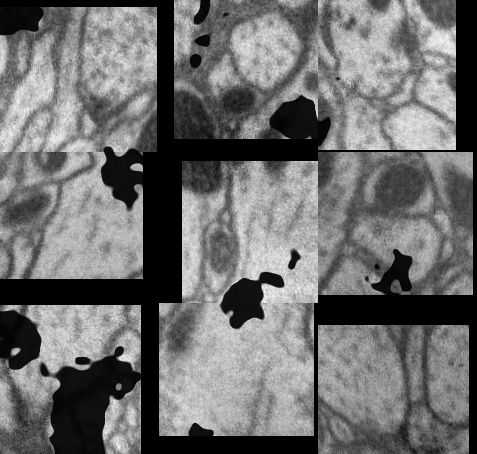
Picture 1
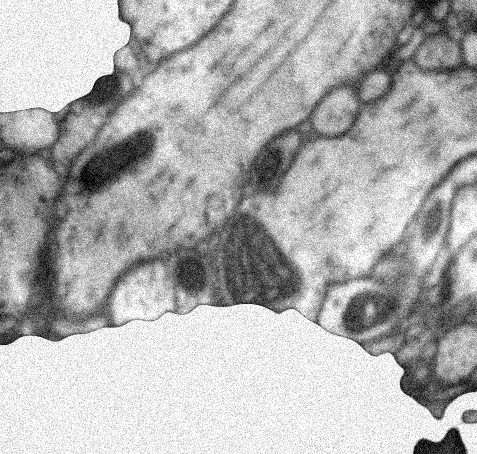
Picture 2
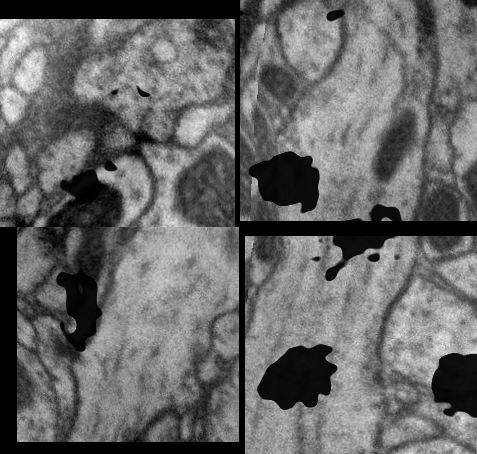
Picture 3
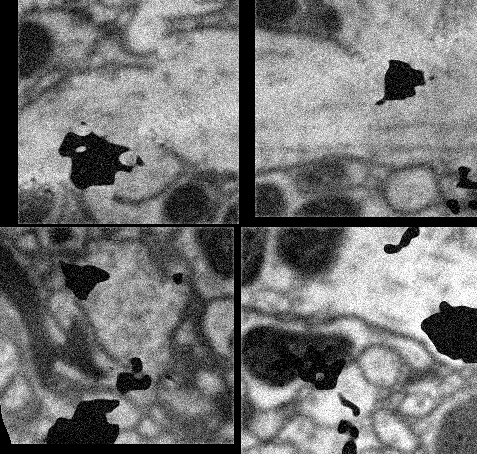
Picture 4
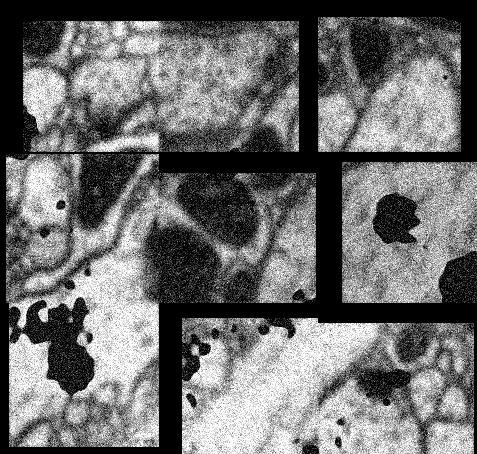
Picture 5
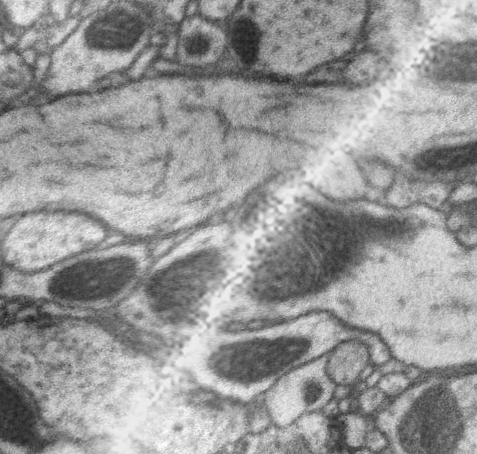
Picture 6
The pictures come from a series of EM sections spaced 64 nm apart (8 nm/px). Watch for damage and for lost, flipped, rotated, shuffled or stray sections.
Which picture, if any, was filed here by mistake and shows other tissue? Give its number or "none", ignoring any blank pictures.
none

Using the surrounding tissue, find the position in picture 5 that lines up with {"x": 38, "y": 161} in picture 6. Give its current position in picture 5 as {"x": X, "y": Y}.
{"x": 399, "y": 140}

